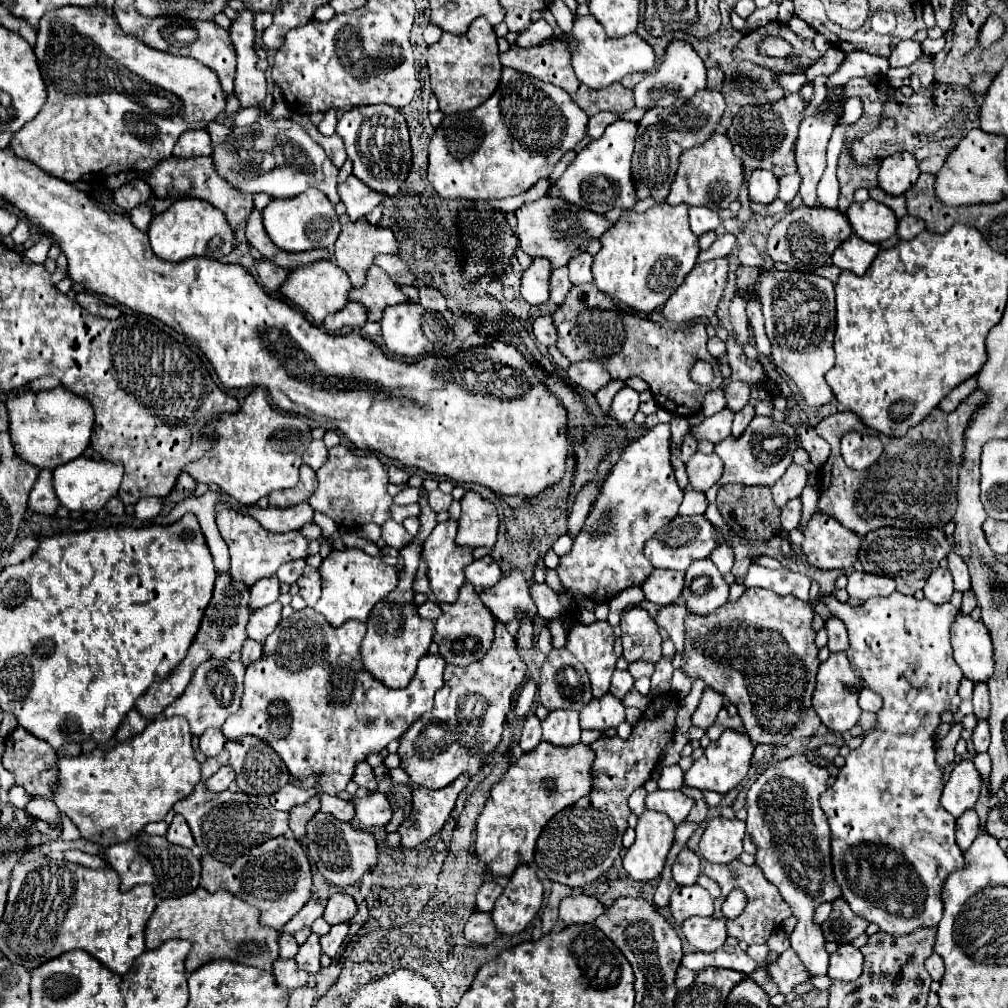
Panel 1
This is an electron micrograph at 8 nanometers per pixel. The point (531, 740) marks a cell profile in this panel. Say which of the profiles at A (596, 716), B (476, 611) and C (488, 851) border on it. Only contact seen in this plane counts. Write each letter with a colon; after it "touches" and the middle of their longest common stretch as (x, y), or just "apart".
A: apart
B: apart
C: touches (534, 748)

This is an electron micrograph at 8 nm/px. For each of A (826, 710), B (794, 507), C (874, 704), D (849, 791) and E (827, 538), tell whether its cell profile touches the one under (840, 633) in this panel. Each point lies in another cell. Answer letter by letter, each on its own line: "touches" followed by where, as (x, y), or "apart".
A: touches (839, 651)
B: apart
C: apart
D: touches (846, 627)
E: apart

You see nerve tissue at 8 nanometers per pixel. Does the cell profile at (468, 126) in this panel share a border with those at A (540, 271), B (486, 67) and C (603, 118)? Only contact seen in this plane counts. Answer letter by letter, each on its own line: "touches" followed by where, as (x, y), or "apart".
A: apart
B: touches (483, 103)
C: touches (586, 128)

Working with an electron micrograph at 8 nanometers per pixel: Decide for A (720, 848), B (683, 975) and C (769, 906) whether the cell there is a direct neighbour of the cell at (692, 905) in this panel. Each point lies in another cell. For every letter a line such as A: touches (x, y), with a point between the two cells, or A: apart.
A: apart
B: apart
C: touches (713, 907)

